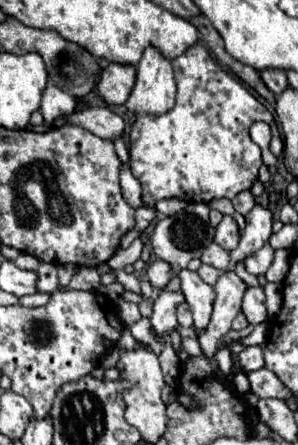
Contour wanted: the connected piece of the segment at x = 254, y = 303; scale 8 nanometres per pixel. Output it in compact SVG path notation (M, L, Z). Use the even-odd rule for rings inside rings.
M261 286L247 288L247 292L243 296L243 314L249 320L249 324L259 324L259 322L267 320L265 292Z

